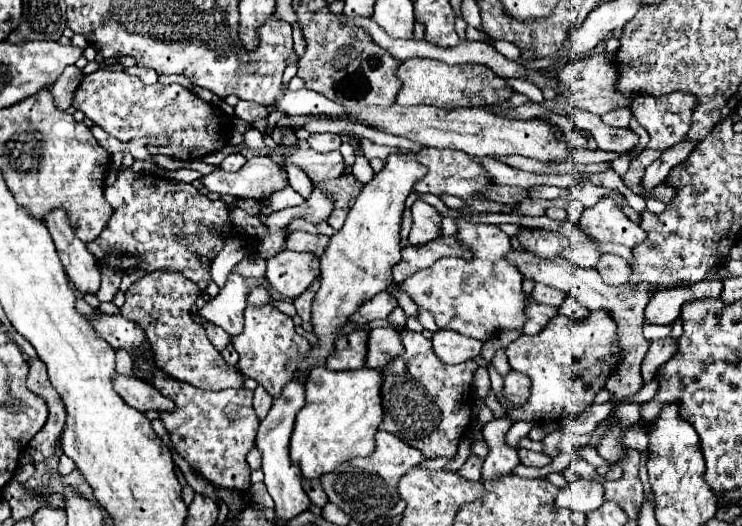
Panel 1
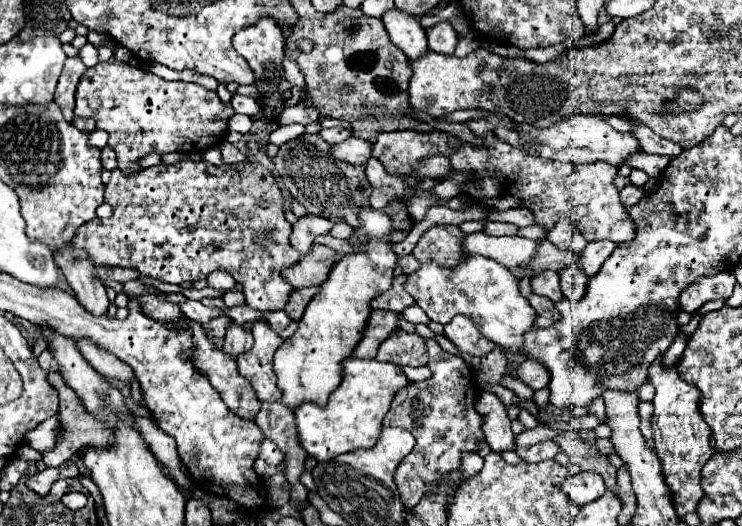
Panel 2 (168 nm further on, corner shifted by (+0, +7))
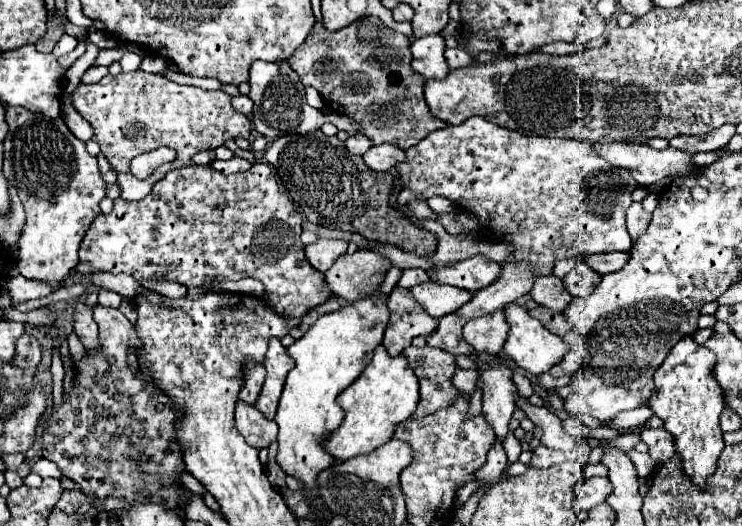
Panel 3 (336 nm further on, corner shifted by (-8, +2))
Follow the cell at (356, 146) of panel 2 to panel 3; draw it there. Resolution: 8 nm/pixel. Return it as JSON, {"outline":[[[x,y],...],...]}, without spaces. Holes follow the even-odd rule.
{"outline":[[[380,144],[380,146],[370,148],[364,154],[364,162],[368,164],[368,168],[372,168],[376,172],[388,172],[404,160],[406,160],[406,154],[396,144]]]}

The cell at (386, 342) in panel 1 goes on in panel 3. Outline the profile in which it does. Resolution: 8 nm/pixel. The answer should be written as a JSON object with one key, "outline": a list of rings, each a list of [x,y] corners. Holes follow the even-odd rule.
{"outline":[[[408,346],[402,354],[420,380],[420,402],[412,416],[428,416],[456,400],[458,390],[452,384],[452,376],[458,366],[452,354],[430,346]]]}

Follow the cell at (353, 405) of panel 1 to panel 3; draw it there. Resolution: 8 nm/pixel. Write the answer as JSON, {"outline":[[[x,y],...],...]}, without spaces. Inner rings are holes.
{"outline":[[[382,344],[376,346],[372,362],[344,392],[340,392],[340,408],[346,416],[342,426],[324,440],[324,448],[336,460],[342,462],[358,454],[370,454],[392,440],[396,424],[412,416],[418,406],[418,378],[410,370],[406,356],[400,354],[392,358]]]}

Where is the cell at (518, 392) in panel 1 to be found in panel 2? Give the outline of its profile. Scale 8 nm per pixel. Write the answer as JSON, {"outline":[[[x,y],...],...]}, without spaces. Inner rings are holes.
{"outline":[[[526,359],[518,367],[518,379],[524,381],[530,389],[538,391],[538,389],[542,389],[542,387],[548,385],[548,371],[546,371],[546,367],[542,367],[542,363]]]}

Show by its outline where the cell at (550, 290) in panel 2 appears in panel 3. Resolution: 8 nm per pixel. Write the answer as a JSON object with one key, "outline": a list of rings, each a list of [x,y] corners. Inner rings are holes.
{"outline":[[[554,274],[544,276],[544,278],[536,278],[530,296],[534,302],[548,306],[556,312],[564,312],[564,308],[568,308],[568,304],[574,300],[572,294],[564,288],[562,280],[556,278]]]}

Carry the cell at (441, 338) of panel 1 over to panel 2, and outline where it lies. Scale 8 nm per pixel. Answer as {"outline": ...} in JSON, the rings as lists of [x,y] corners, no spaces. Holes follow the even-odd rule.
{"outline":[[[464,315],[454,317],[448,325],[444,325],[444,335],[454,343],[454,347],[460,353],[466,353],[466,355],[484,357],[494,349],[494,343],[484,335],[480,335],[474,321]]]}

